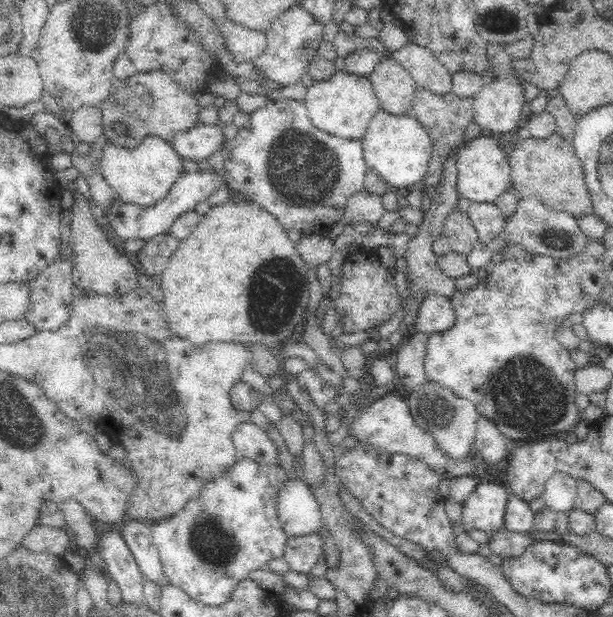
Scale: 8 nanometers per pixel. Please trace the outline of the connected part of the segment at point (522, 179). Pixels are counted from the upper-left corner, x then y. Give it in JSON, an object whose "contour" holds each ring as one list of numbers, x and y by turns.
{"contour":[[553,133,547,139,520,139,510,155,512,183,522,195,536,195,549,207,569,212,575,217,594,211,593,198,586,180,586,167,573,147,573,139]]}

